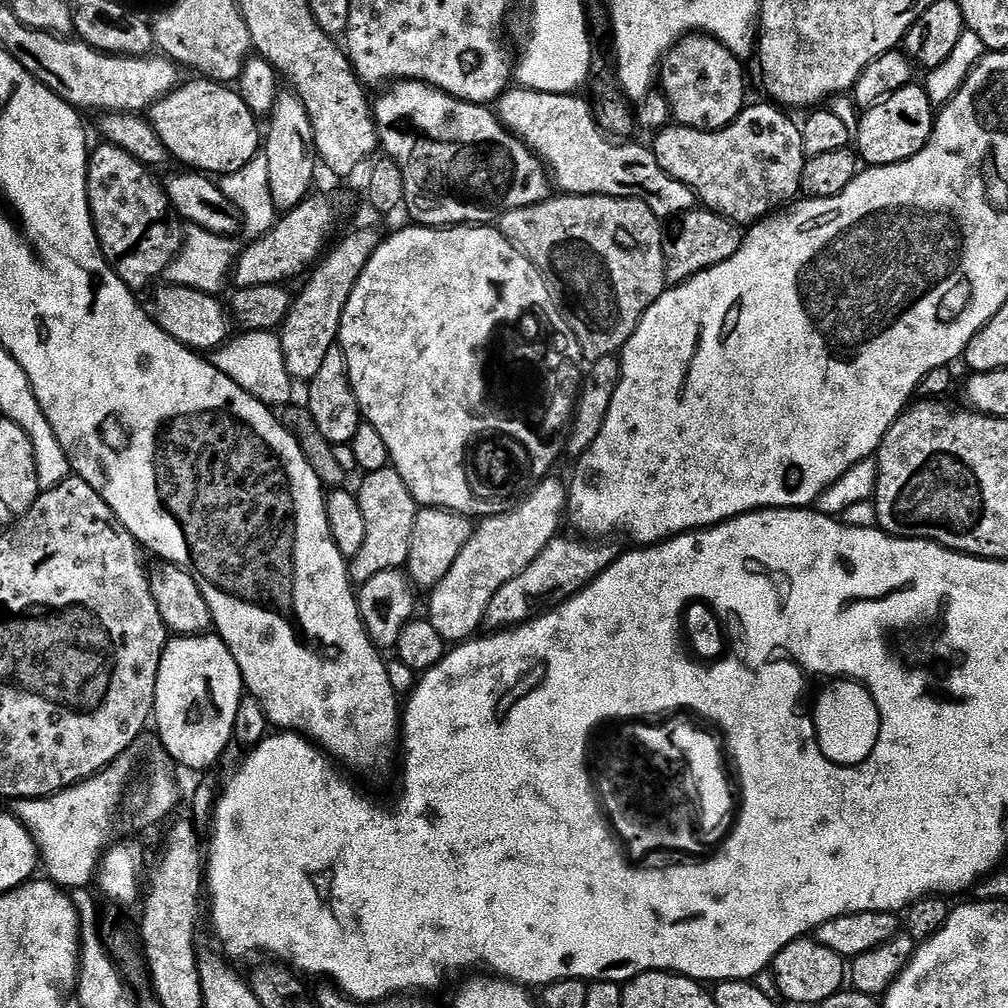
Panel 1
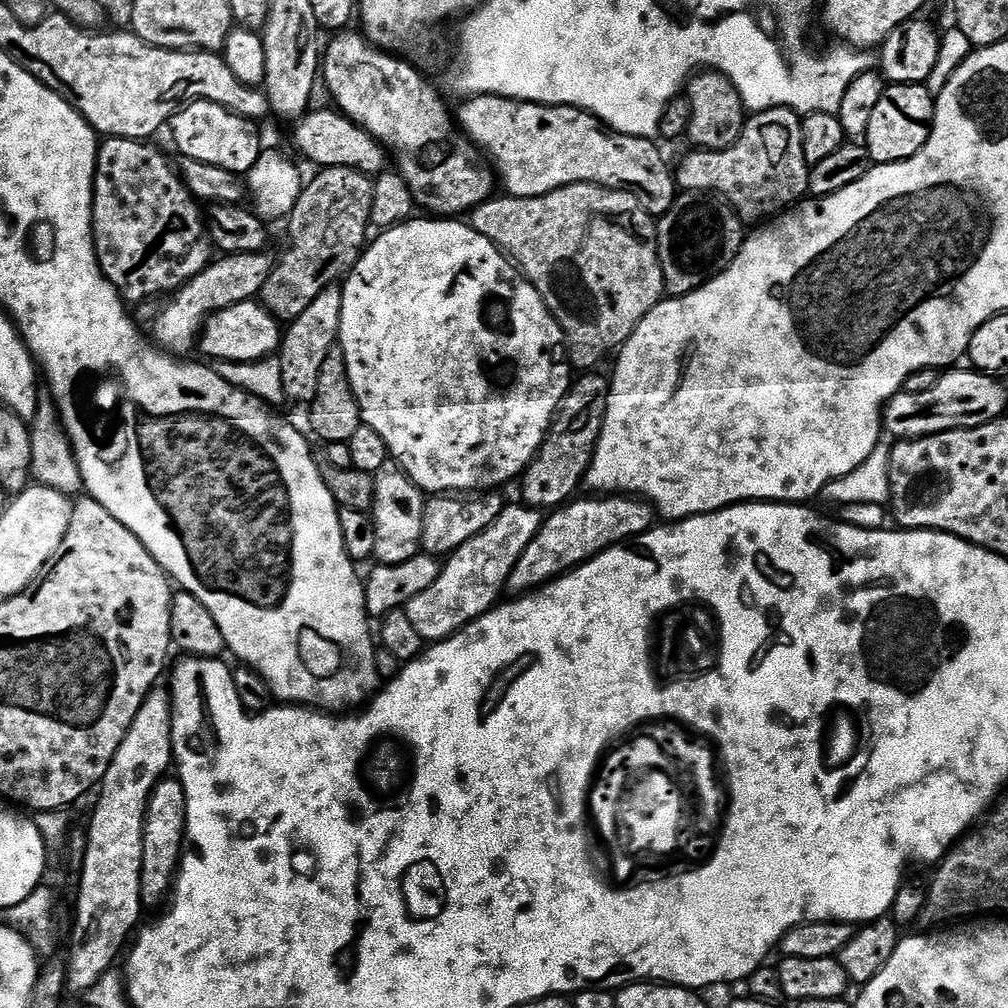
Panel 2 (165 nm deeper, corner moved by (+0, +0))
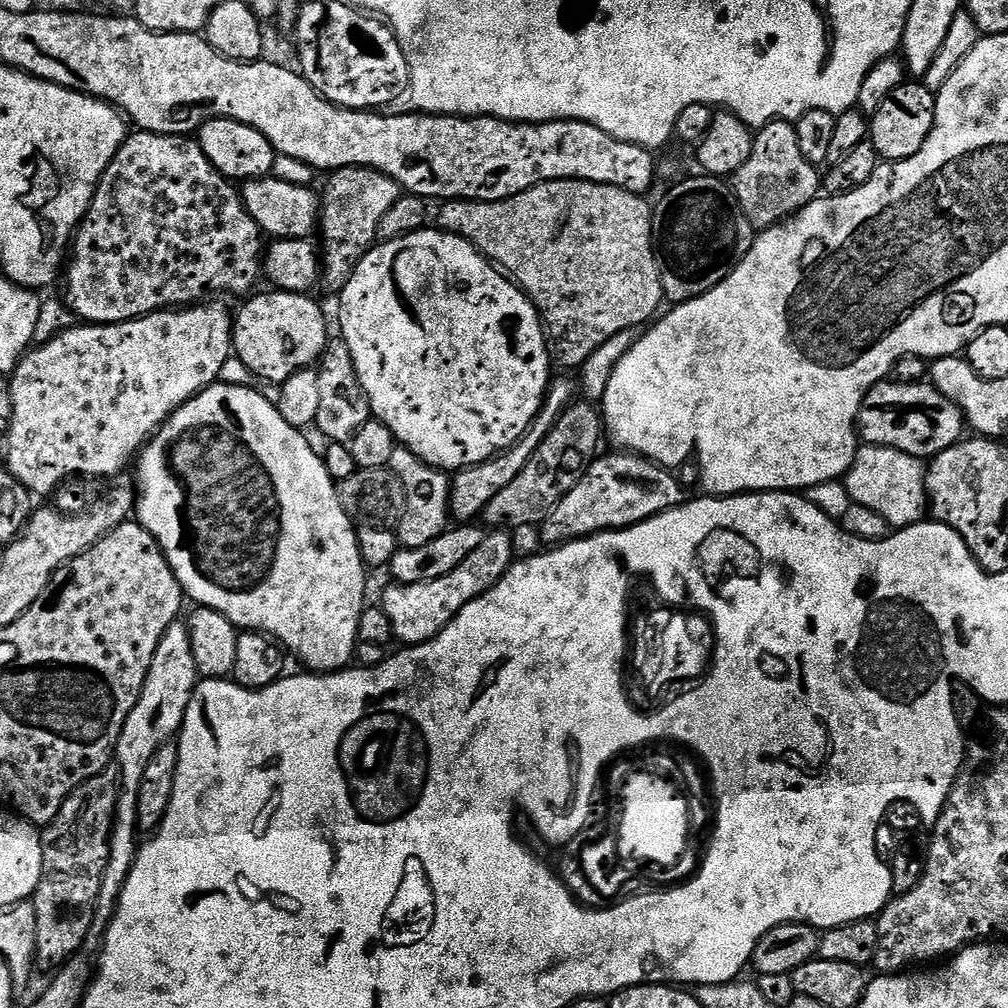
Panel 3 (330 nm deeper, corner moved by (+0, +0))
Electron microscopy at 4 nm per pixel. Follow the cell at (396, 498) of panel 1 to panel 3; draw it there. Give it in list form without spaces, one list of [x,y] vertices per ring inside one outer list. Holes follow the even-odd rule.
[[[397,446],[394,450],[394,458],[390,458],[388,467],[406,490],[406,510],[398,529],[401,545],[413,548],[426,546],[426,542],[434,542],[434,538],[447,532],[450,527],[452,482],[449,473],[430,466],[425,460],[418,458],[418,454],[403,446]]]

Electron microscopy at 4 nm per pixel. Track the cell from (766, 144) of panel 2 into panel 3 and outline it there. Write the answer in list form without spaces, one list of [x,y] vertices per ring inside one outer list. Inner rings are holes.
[[[773,120],[755,133],[750,158],[746,158],[742,170],[731,176],[730,183],[744,217],[752,223],[753,229],[763,230],[773,228],[795,212],[801,212],[808,203],[817,199],[822,188],[822,176],[817,165],[802,155],[795,123]]]

